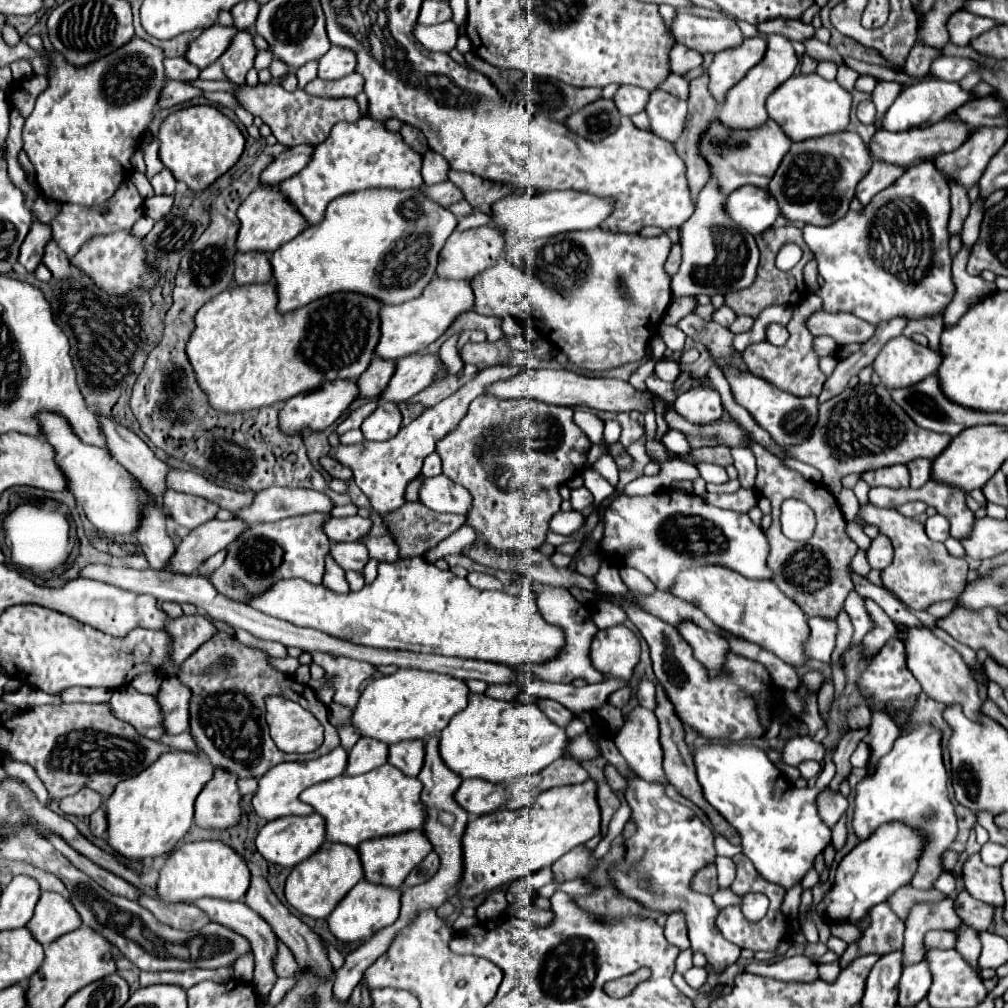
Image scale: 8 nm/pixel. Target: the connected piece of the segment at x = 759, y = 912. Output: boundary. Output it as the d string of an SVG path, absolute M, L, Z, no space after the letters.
M749 893L743 899L745 899L745 903L743 903L742 911L747 920L757 922L761 920L761 917L765 916L769 901L767 901L767 897L764 894Z

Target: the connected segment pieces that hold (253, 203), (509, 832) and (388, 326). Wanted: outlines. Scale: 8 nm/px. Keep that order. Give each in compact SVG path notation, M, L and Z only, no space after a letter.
M257 187L241 205L237 211L237 217L241 221L239 233L237 233L237 251L261 251L261 253L273 253L287 241L291 241L295 235L299 235L307 223L305 219L295 211L293 205L285 201L285 197L279 193L279 189L271 187Z
M595 781L553 787L543 791L533 805L521 811L493 811L471 819L463 833L463 875L457 885L459 899L493 891L505 883L541 871L573 847L599 833L599 805Z
M435 277L435 281L431 281L431 285L427 285L427 289L403 303L403 305L383 305L381 307L381 337L379 343L375 347L375 355L387 361L397 361L401 357L413 355L413 353L421 353L425 351L437 337L441 337L445 333L445 329L453 323L453 319L463 313L469 311L473 307L473 293L469 287L469 281L447 281L441 277Z

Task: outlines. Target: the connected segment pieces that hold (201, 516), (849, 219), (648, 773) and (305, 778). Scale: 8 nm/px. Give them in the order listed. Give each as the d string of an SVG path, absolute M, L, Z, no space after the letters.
M167 491L163 499L165 499L167 509L171 509L171 519L177 525L187 527L187 529L195 529L207 523L209 519L215 519L219 511L219 505L197 495L189 495L189 493Z
M923 161L915 167L909 167L893 185L877 193L861 213L849 211L845 217L827 227L805 225L803 239L807 247L815 253L819 275L825 281L823 287L817 289L817 295L825 301L825 311L855 313L857 317L873 319L875 327L895 317L913 321L941 315L955 295L947 229L949 213L951 203L947 177L939 173L933 161Z
M637 705L633 711L629 711L623 729L617 733L617 737L613 739L617 749L621 751L621 755L625 757L627 765L645 781L661 781L667 783L667 779L663 777L663 751L661 751L661 743L659 743L659 721L655 717L655 713L651 709L645 709L643 705Z
M343 747L333 749L331 753L327 753L319 759L313 759L313 761L303 761L303 763L293 761L293 763L275 765L271 771L267 771L259 779L259 789L253 795L255 813L265 821L273 821L273 819L279 819L279 817L289 817L289 815L299 815L299 817L311 815L313 809L299 801L301 791L305 791L311 785L317 785L317 783L323 783L323 781L329 781L329 779L341 775L345 771L345 765L347 765L347 753L343 751Z

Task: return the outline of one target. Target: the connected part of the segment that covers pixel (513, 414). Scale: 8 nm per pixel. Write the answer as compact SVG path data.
M479 395L471 401L469 405L469 413L463 417L463 421L459 423L459 427L449 435L449 437L443 437L439 443L437 443L437 453L441 455L443 459L443 473L453 479L455 483L461 483L463 487L467 487L473 495L473 509L471 513L467 515L467 525L475 527L479 531L479 541L485 541L497 549L515 549L515 551L533 551L537 549L543 541L545 541L545 533L549 531L547 527L547 521L559 511L559 505L561 505L561 495L559 495L559 487L565 485L567 481L571 481L573 477L581 475L583 469L585 469L585 463L587 463L587 453L591 449L591 441L583 441L583 431L573 423L573 409L571 407L561 407L561 405L549 405L549 403L543 403L543 401L533 401L533 399L499 399L499 397L493 397L493 395Z

